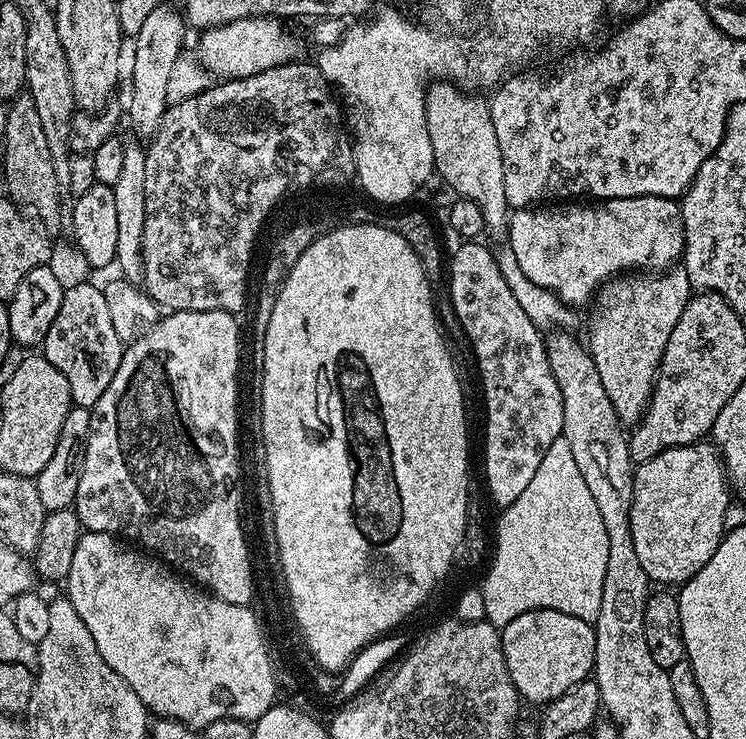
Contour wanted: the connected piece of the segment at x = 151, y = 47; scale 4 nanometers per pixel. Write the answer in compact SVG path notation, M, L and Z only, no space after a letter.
M161 2L154 11L146 17L142 30L134 38L136 44L136 57L132 60L132 101L128 104L129 116L136 120L136 130L144 137L144 140L151 139L160 129L161 118L168 107L166 98L167 79L174 68L174 62L185 51L184 32L186 33L186 21L179 7L171 8L168 2Z

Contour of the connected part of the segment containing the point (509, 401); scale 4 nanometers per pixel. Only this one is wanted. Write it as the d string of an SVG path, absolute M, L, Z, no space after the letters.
M480 242L461 243L464 245L453 254L452 265L449 263L446 268L446 288L448 286L448 292L452 295L448 296L463 335L468 335L476 364L480 367L484 408L488 411L488 417L484 420L484 484L497 509L503 510L509 508L534 479L538 462L542 462L546 450L550 450L550 442L561 439L564 431L562 390L558 390L558 382L554 382L554 374L550 370L545 337L526 310L518 306L514 290L506 286L497 253L492 253L484 244L476 243Z

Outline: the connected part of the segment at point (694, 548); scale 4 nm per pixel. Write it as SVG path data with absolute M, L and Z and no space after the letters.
M697 442L671 448L644 464L636 464L632 477L634 498L630 506L630 534L634 538L638 562L642 562L642 570L646 570L649 581L656 583L657 580L660 586L683 585L714 558L714 550L718 550L726 535L723 519L730 503L730 485L717 445Z

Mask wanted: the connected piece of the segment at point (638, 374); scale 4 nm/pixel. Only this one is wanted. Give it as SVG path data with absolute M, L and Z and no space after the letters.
M682 266L669 267L659 274L620 274L595 289L586 347L598 366L598 378L602 378L602 387L606 389L606 395L610 397L621 425L635 426L644 416L648 401L652 399L656 376L660 373L666 342L670 342L670 334L674 326L678 326L678 318L682 318L682 310L686 310L693 295L692 283Z

